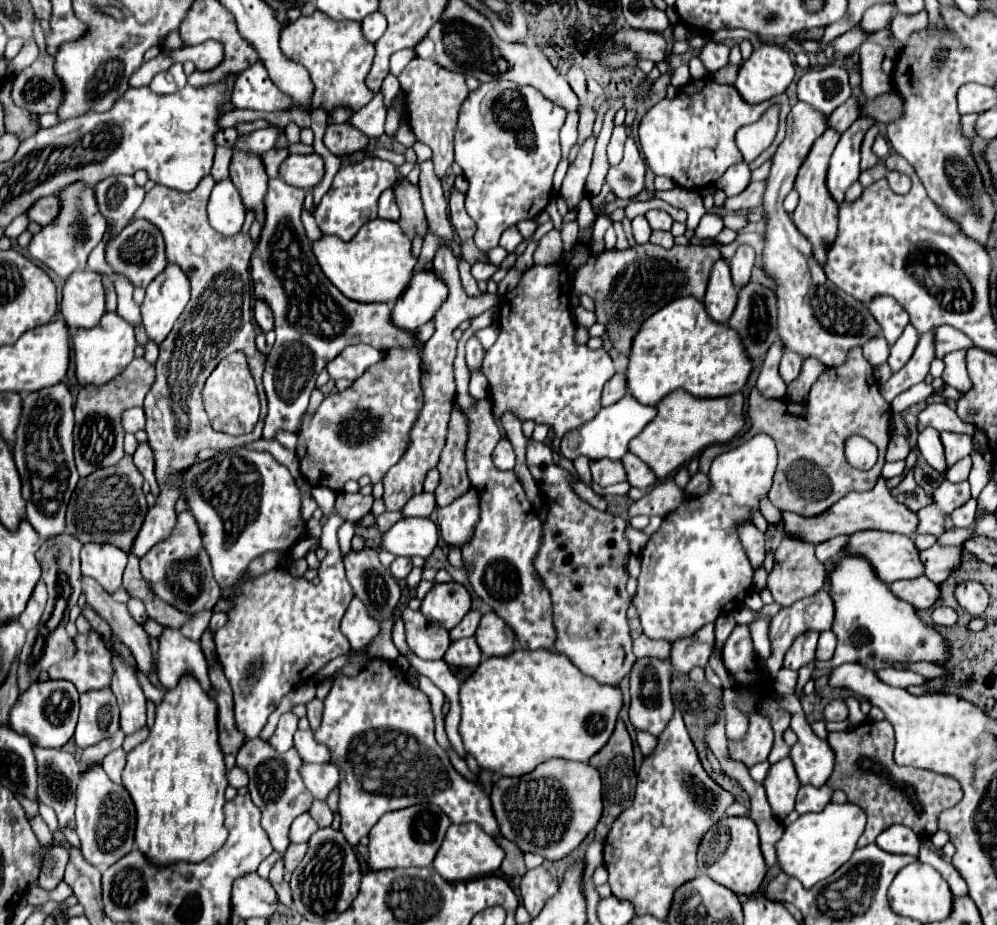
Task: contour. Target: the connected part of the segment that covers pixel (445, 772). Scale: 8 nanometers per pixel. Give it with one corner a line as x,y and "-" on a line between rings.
373,659
357,677
339,675
331,691
325,699
323,723
319,731
315,731
317,741
325,741
329,745
333,763
339,765
341,785
339,785
339,811
341,811
341,831
351,847
359,843
361,837
369,835
371,827
381,819
381,815
397,809
405,809
411,805
431,803
437,805
451,823
477,823
487,835
495,837
499,833
497,821
491,809
489,797
481,791
479,785
467,781
463,775
455,771
447,753
439,747
435,739
435,723
433,711
427,695
419,689
413,689
401,669
393,661

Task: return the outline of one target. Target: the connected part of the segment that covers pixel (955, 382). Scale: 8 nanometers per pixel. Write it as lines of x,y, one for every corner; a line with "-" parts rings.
955,351
947,353
945,361
945,371
943,371
943,381
955,389
971,389
971,379
967,375
967,365
965,365
965,351

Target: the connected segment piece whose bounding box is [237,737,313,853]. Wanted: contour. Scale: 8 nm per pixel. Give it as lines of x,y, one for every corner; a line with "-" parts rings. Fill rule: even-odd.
255,737
247,741
247,745
243,745
241,751
237,753
237,765
249,775
249,795
263,813
261,825
269,835
273,849
279,853
285,853
285,849
289,847
289,827
293,819
299,817
301,813
307,813
313,803
313,795
305,789
299,773
303,765
301,755
297,753
295,747
285,753
279,753
271,749
267,741
263,741
261,737

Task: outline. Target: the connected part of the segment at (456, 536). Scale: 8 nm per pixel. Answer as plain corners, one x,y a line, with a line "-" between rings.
471,487
465,495
453,499
449,505
437,509
437,523
441,529
441,537
447,545
461,547
467,537
471,537
471,529
475,521
479,521
479,495

